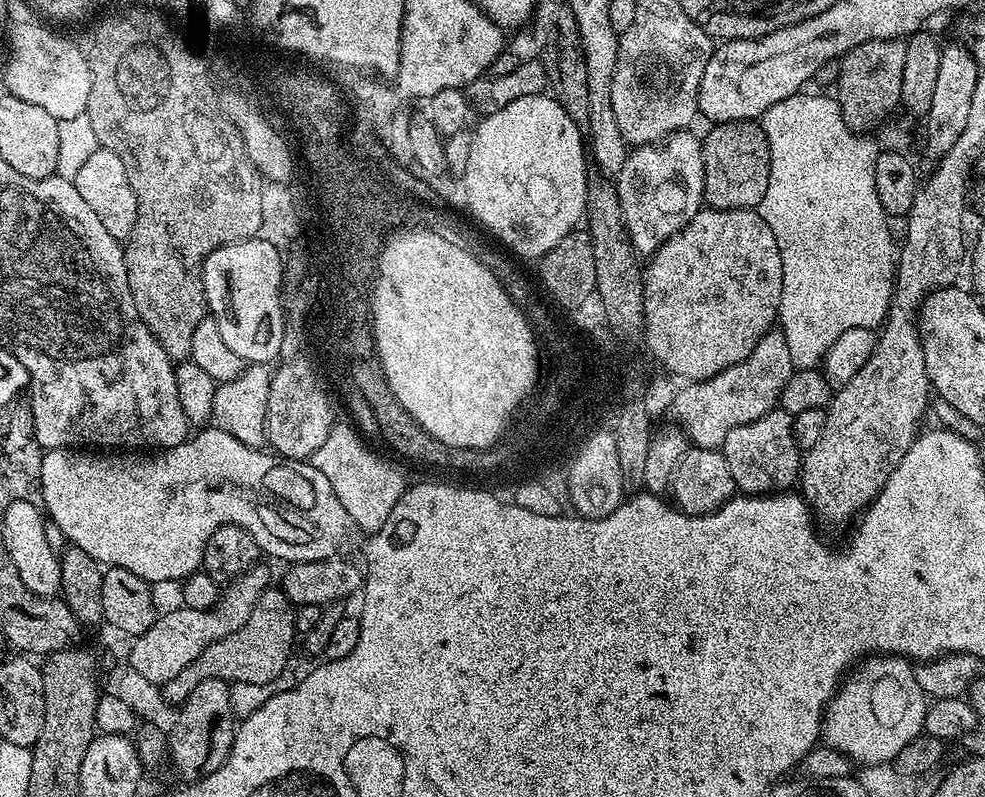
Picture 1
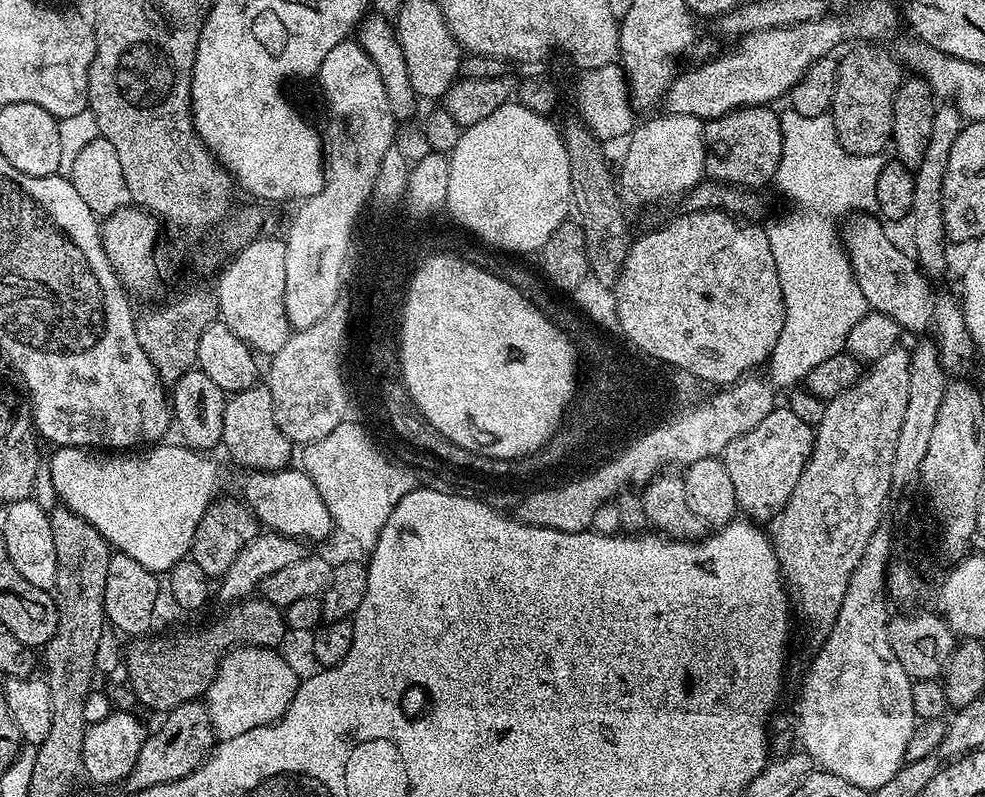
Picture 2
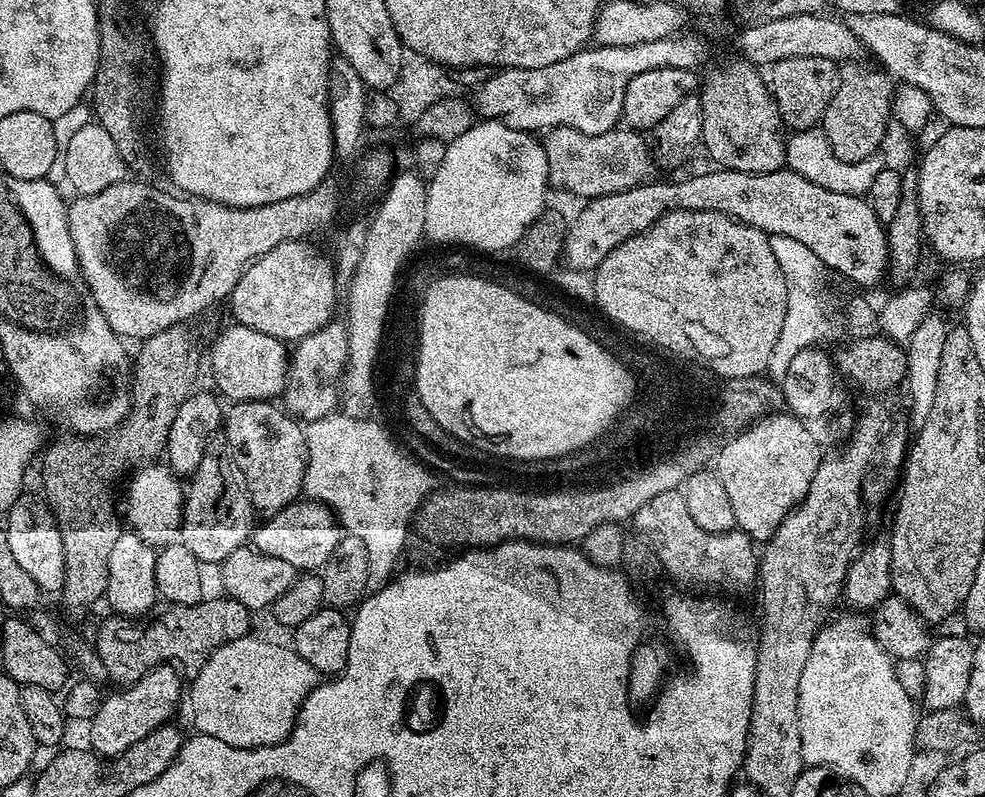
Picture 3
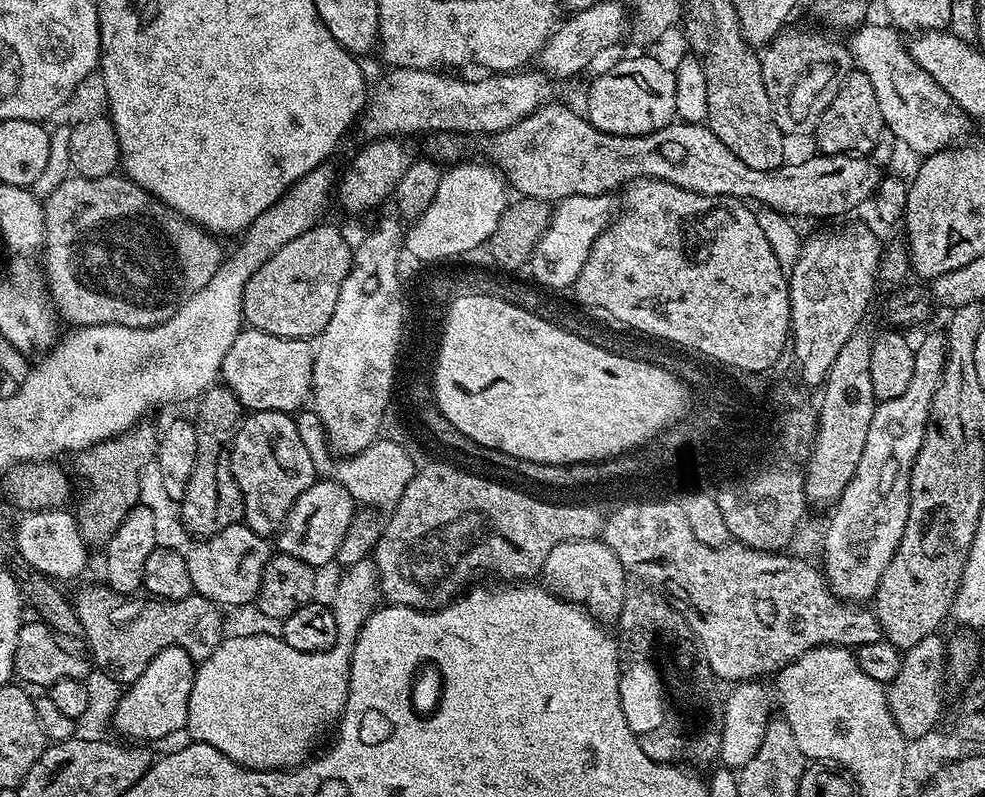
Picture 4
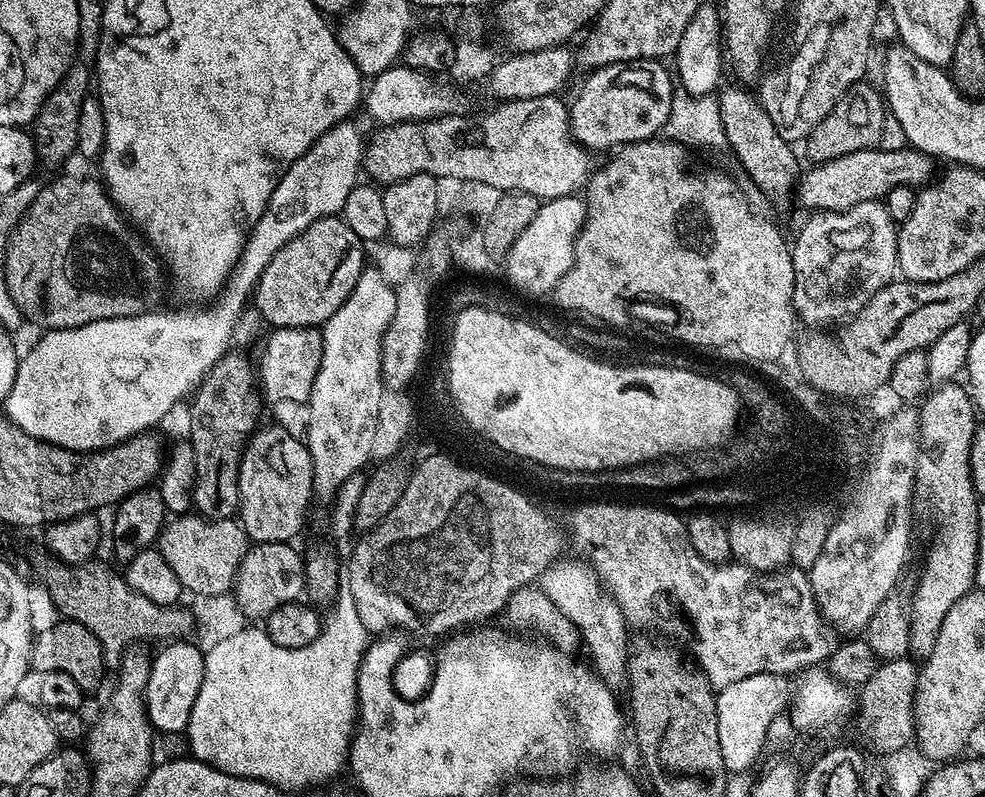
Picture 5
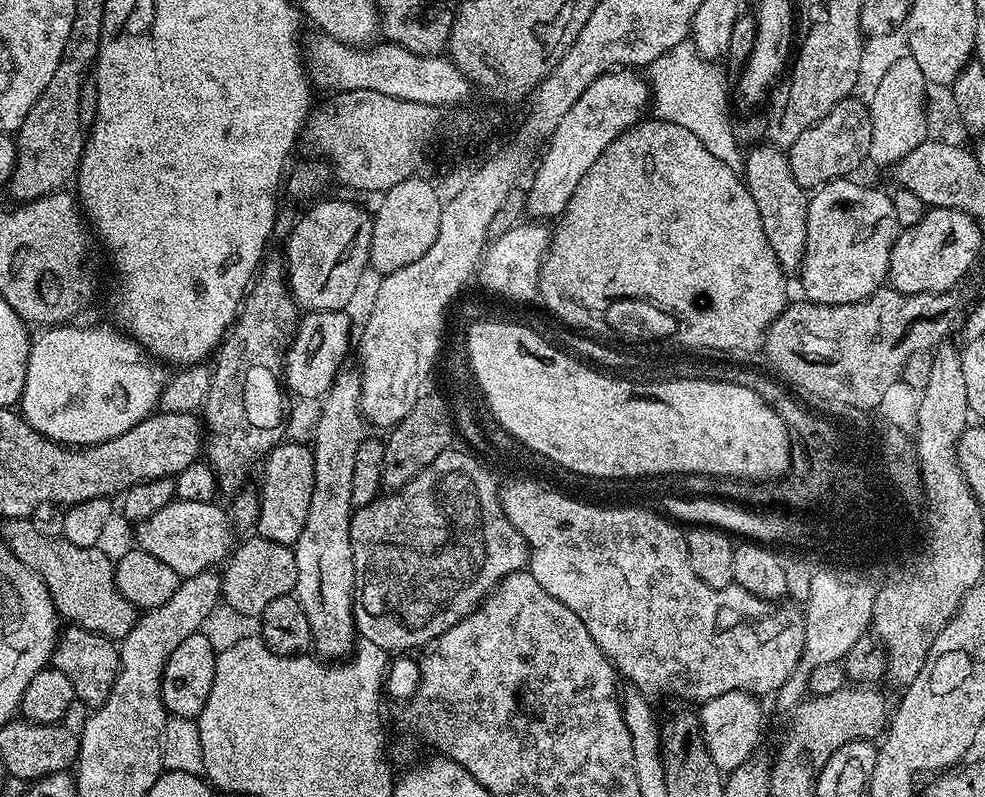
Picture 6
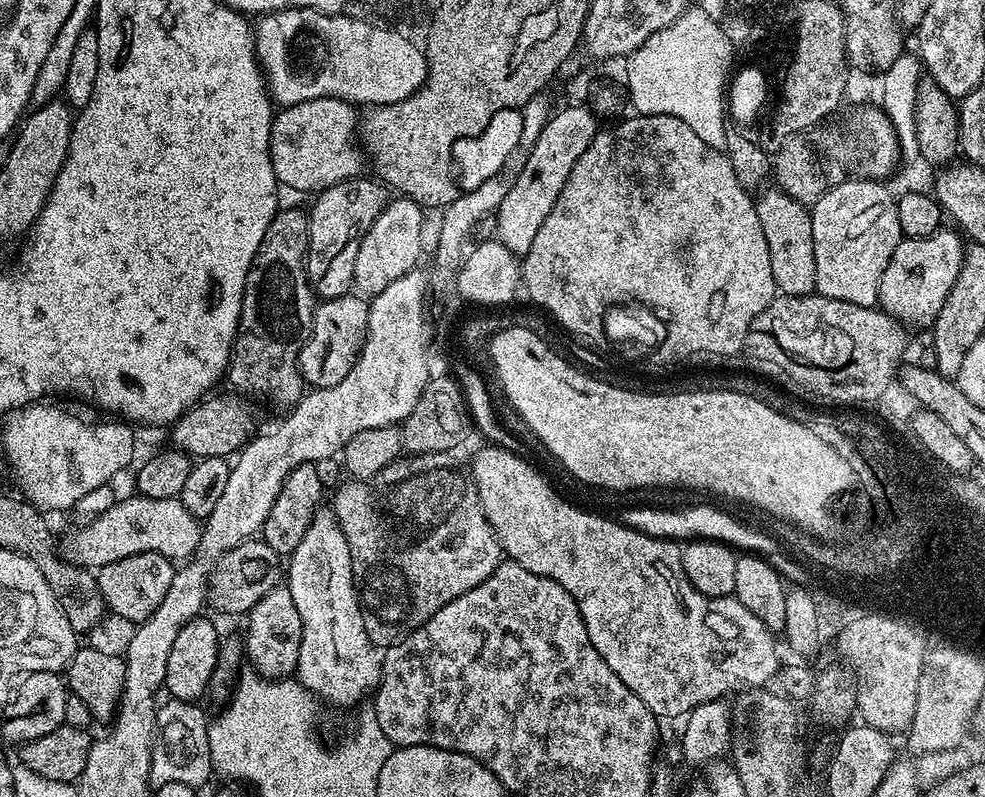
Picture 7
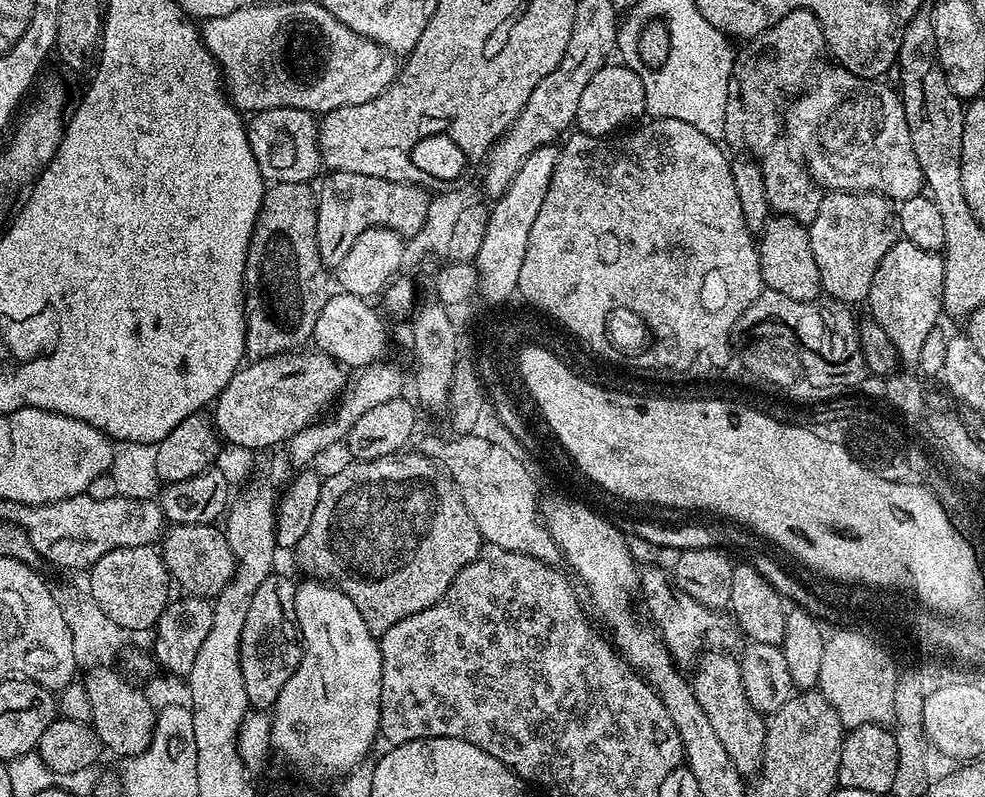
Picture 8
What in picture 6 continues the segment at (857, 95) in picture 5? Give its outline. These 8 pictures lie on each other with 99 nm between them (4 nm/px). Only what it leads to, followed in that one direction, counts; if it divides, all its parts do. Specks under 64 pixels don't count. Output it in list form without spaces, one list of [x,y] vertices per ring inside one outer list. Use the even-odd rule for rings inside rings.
[[[860,98],[838,101],[817,124],[802,130],[802,134],[798,134],[796,141],[786,149],[786,155],[790,162],[790,174],[794,174],[794,182],[798,182],[798,186],[802,186],[805,190],[815,190],[824,184],[829,184],[832,180],[851,177],[852,171],[860,163],[865,163],[870,150],[870,140],[871,112],[868,104]]]

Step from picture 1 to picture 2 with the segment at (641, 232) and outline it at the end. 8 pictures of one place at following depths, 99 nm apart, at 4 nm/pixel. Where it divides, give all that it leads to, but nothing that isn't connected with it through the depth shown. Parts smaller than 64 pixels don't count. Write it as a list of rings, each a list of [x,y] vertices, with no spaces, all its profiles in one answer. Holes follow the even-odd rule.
[[[663,114],[657,120],[648,120],[644,128],[633,127],[627,137],[628,149],[624,161],[618,164],[618,188],[629,201],[636,204],[660,204],[663,200],[683,197],[695,184],[705,179],[704,175],[704,125],[705,121],[686,114]]]

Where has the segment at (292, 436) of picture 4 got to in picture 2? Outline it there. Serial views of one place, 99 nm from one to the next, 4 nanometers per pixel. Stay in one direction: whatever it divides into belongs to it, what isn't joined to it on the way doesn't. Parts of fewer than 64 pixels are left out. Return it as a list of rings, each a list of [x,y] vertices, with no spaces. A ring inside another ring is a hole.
[[[258,382],[253,388],[233,392],[225,399],[222,414],[222,444],[244,467],[253,472],[278,472],[293,463],[294,444],[278,428],[274,420],[274,406],[271,405],[271,392],[267,383]]]

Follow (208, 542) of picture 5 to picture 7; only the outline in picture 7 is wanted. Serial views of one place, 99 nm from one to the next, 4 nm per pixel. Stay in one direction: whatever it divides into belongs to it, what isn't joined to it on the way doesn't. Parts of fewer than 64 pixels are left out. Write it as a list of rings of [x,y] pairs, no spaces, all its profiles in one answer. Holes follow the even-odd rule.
[[[135,494],[125,500],[117,500],[106,510],[106,514],[93,516],[72,536],[72,541],[68,544],[67,559],[73,564],[79,564],[81,568],[98,570],[110,562],[118,562],[118,558],[126,558],[130,554],[142,554],[143,552],[153,552],[162,554],[167,560],[173,562],[184,562],[196,553],[196,547],[200,541],[201,521],[178,498],[146,498]]]

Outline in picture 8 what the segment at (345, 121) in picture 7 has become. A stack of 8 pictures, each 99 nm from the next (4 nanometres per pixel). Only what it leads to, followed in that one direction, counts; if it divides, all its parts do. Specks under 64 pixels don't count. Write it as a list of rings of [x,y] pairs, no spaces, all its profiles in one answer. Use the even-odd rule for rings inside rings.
[[[275,108],[274,110],[262,110],[255,113],[247,121],[246,127],[248,129],[248,141],[250,142],[250,150],[254,150],[254,162],[258,162],[258,170],[264,176],[265,181],[272,184],[306,184],[315,181],[315,176],[319,177],[322,172],[322,161],[320,159],[320,150],[316,142],[316,133],[318,131],[318,120],[315,115],[306,110],[298,110],[297,108]]]

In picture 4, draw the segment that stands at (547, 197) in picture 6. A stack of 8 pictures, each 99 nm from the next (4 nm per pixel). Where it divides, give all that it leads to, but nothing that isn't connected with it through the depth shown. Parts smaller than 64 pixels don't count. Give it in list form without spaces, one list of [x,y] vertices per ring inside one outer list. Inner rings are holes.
[[[632,56],[608,68],[588,88],[586,119],[598,130],[619,136],[649,136],[673,123],[676,116],[676,74],[652,56]]]

